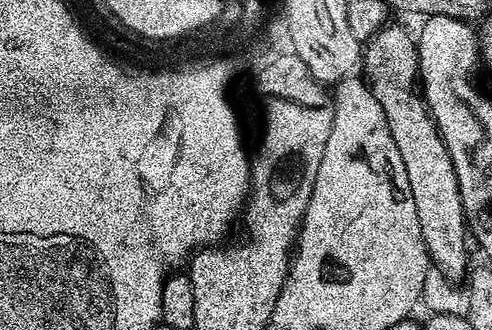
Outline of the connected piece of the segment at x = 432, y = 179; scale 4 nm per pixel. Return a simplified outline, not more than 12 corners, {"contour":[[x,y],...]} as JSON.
{"contour":[[385,25],[362,74],[386,112],[431,265],[470,269],[454,160],[418,89],[416,38]]}

